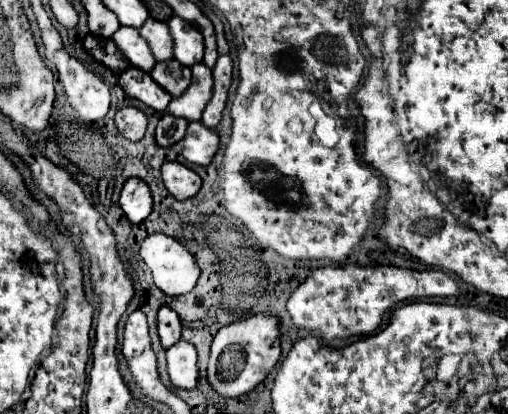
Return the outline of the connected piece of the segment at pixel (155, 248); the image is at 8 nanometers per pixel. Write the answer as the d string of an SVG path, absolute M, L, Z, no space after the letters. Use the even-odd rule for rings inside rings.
M152 234L142 242L140 256L154 274L156 286L166 296L190 292L200 276L196 258L172 236Z

